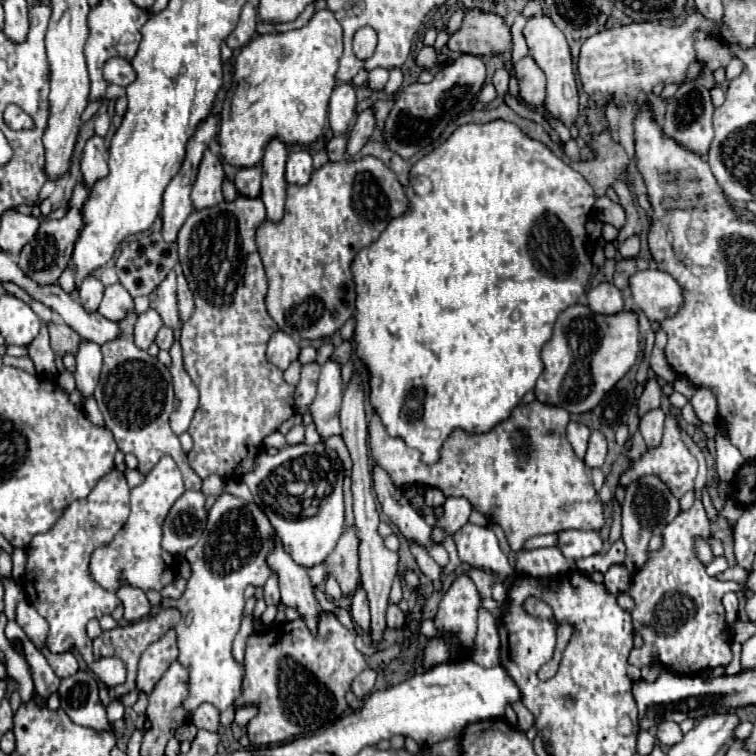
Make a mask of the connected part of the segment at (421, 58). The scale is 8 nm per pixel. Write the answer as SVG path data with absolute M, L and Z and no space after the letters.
M423 46L423 48L419 50L415 62L417 62L419 68L431 70L431 68L437 68L437 66L439 66L439 64L437 64L437 56L439 56L439 54L441 54L441 52L435 50L433 46Z

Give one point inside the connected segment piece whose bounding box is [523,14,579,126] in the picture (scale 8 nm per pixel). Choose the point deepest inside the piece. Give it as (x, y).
(547, 45)

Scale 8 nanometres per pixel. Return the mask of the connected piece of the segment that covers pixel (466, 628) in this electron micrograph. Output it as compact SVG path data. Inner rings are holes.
M461 574L443 594L435 624L443 630L455 632L461 642L461 650L467 652L473 644L477 630L477 610L479 610L477 588L469 576Z

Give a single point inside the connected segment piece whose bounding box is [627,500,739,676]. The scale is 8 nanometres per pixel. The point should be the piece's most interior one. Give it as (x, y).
(678, 611)

